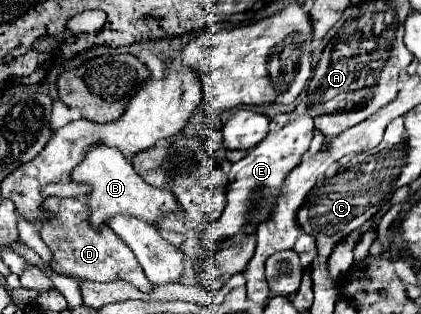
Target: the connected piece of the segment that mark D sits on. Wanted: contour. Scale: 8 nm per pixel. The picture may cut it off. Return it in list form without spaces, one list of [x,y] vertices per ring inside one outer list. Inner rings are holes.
[[[49,198],[43,206],[47,212],[53,214],[51,220],[41,222],[41,238],[53,252],[51,268],[57,274],[69,274],[83,280],[95,280],[95,282],[115,282],[125,280],[139,288],[141,292],[151,292],[153,284],[147,280],[143,268],[139,266],[133,250],[111,230],[101,228],[93,230],[89,224],[91,210],[83,200],[77,198]]]

